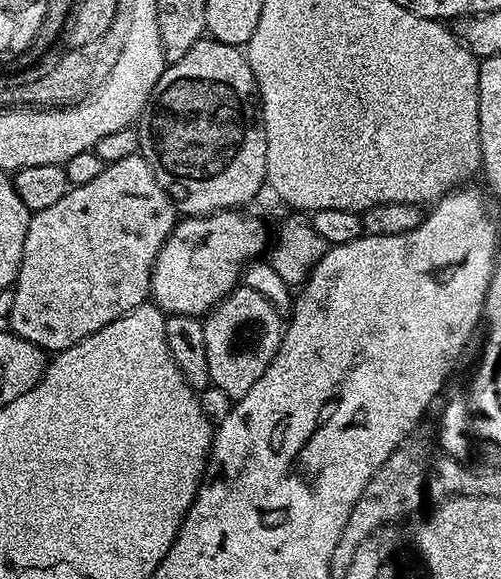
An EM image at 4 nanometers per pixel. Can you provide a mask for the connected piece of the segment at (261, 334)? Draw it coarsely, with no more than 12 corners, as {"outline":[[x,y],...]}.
{"outline":[[240,284],[203,323],[209,383],[246,396],[270,368],[281,311]]}

